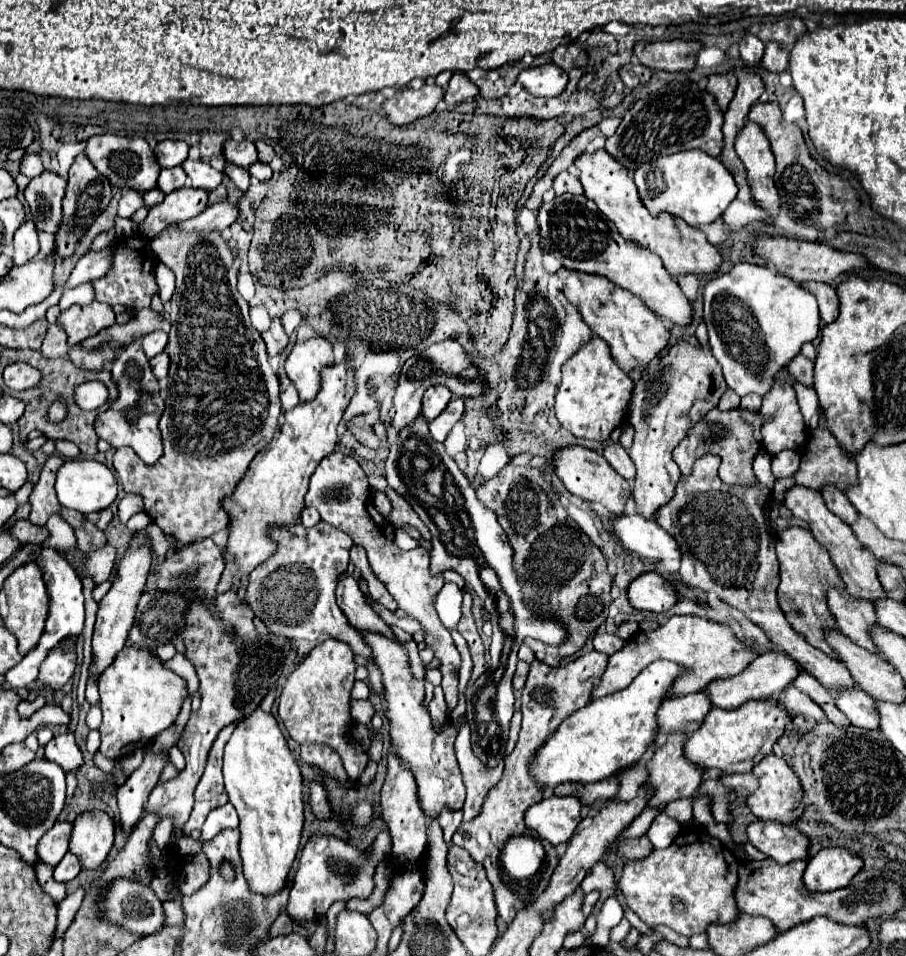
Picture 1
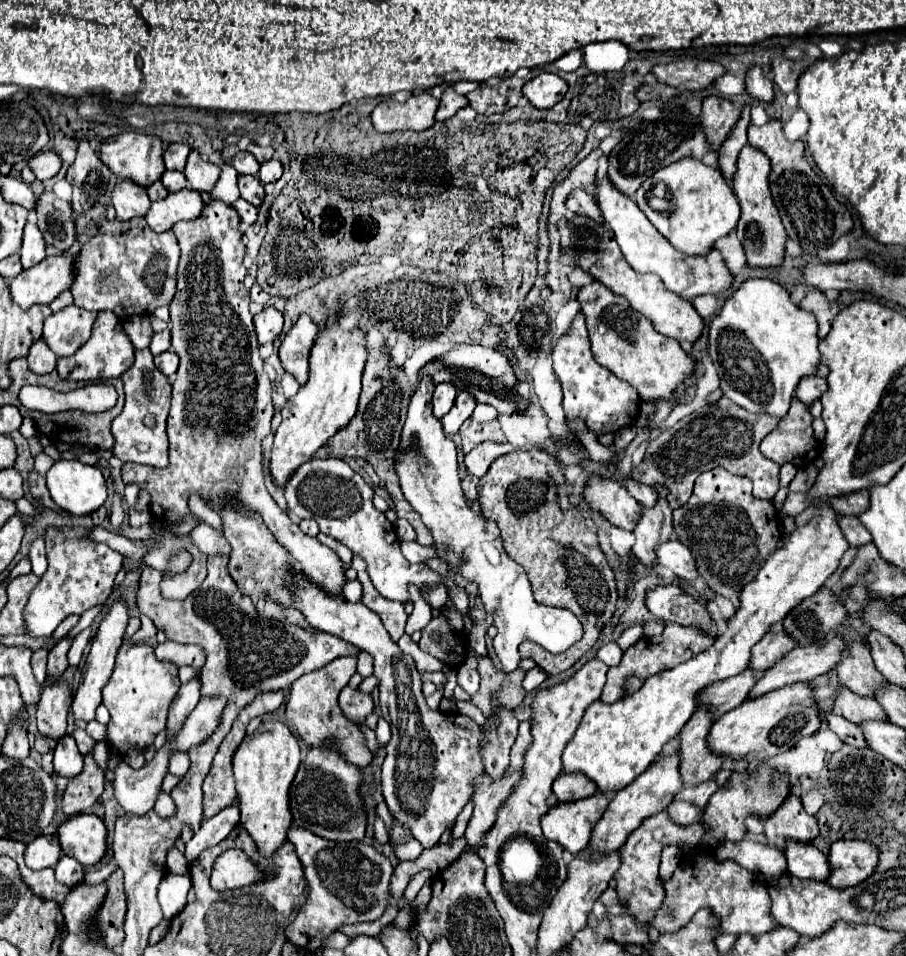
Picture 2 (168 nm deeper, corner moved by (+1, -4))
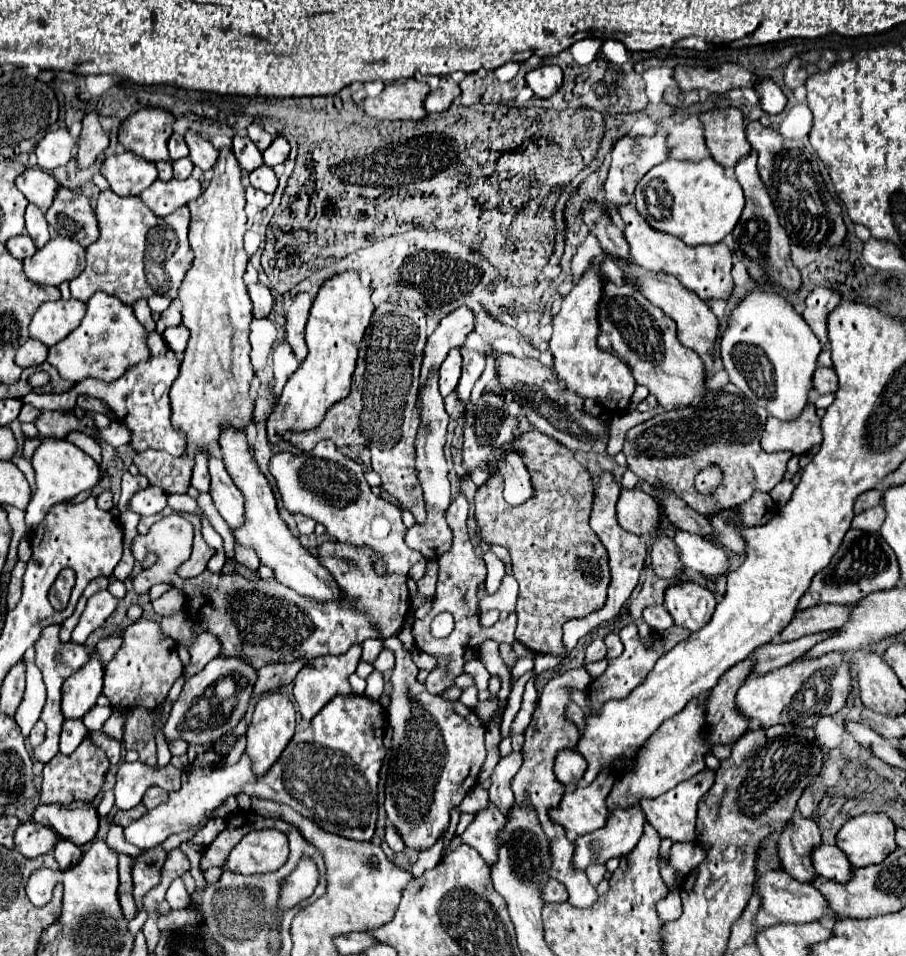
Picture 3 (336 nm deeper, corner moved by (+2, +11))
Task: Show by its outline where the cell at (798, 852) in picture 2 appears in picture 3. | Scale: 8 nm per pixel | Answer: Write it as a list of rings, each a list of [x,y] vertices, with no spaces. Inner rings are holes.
[[[821,845],[813,851],[811,859],[813,859],[813,867],[817,875],[825,879],[847,883],[853,877],[853,865],[849,863],[847,855],[839,847]]]

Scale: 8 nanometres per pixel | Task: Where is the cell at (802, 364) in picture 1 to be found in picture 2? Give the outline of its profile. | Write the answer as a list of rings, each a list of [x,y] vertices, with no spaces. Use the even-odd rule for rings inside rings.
[[[804,376],[796,386],[796,396],[806,406],[810,406],[814,400],[818,400],[822,396],[822,392],[826,392],[826,388],[828,388],[826,378],[822,378],[822,376]]]

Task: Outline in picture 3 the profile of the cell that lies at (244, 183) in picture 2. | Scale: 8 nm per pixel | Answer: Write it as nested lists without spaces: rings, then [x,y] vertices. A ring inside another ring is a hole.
[[[267,165],[257,167],[257,169],[249,175],[249,179],[251,179],[251,185],[253,185],[253,187],[257,187],[257,189],[269,193],[269,195],[273,195],[275,189],[277,189],[277,175],[275,175],[273,169],[267,167]]]

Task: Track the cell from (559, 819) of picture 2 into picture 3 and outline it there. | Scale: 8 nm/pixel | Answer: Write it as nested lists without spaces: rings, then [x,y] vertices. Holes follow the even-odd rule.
[[[601,769],[597,779],[587,787],[577,787],[573,793],[565,793],[561,805],[555,811],[549,811],[553,821],[561,823],[565,831],[575,831],[579,835],[601,829],[607,823],[607,795],[613,787],[615,775],[607,769]]]

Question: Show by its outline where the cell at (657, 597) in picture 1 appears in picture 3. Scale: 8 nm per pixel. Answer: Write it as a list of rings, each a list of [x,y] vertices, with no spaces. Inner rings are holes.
[[[679,583],[667,589],[665,607],[671,613],[675,625],[697,631],[709,623],[715,611],[715,595],[697,583]]]

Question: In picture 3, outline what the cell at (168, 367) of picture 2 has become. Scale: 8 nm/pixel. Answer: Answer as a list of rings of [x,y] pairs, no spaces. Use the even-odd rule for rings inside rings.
[[[177,325],[177,327],[169,327],[165,329],[163,333],[163,339],[169,343],[169,347],[175,351],[175,353],[183,353],[185,347],[187,347],[187,339],[189,339],[189,329],[185,325]]]

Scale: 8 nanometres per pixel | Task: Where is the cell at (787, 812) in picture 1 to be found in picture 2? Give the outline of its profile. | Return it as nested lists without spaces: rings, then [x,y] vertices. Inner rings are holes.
[[[788,794],[778,810],[764,818],[764,834],[768,842],[774,842],[780,850],[784,850],[784,838],[802,842],[810,842],[812,838],[816,838],[818,822],[814,816],[804,812],[802,802],[796,794]]]

